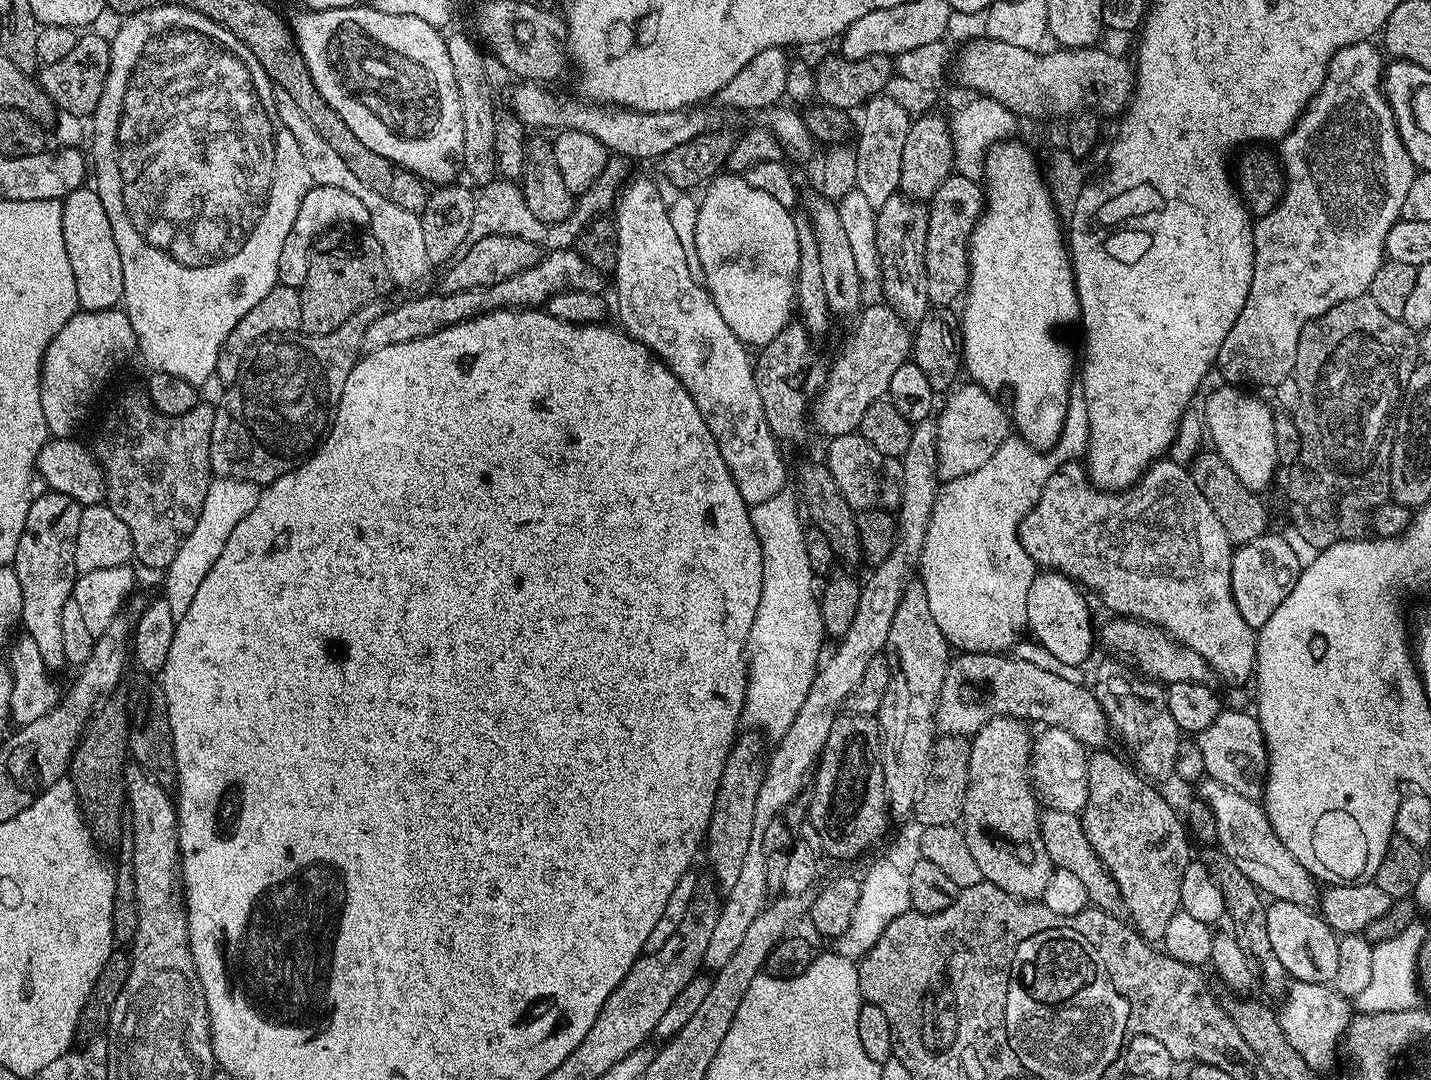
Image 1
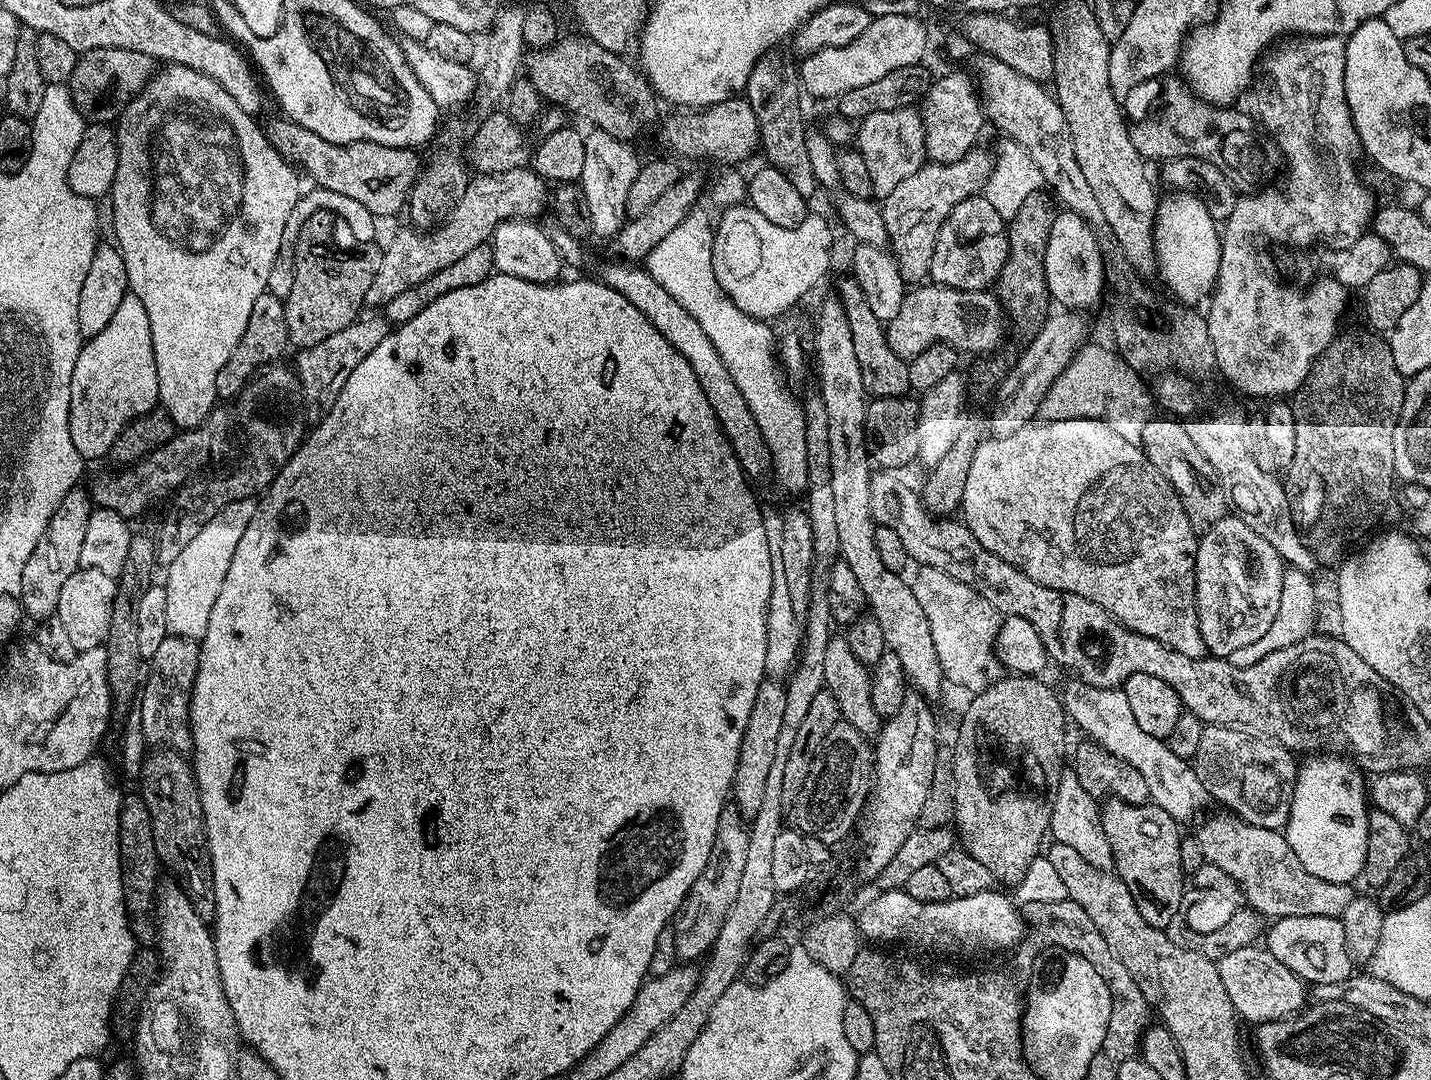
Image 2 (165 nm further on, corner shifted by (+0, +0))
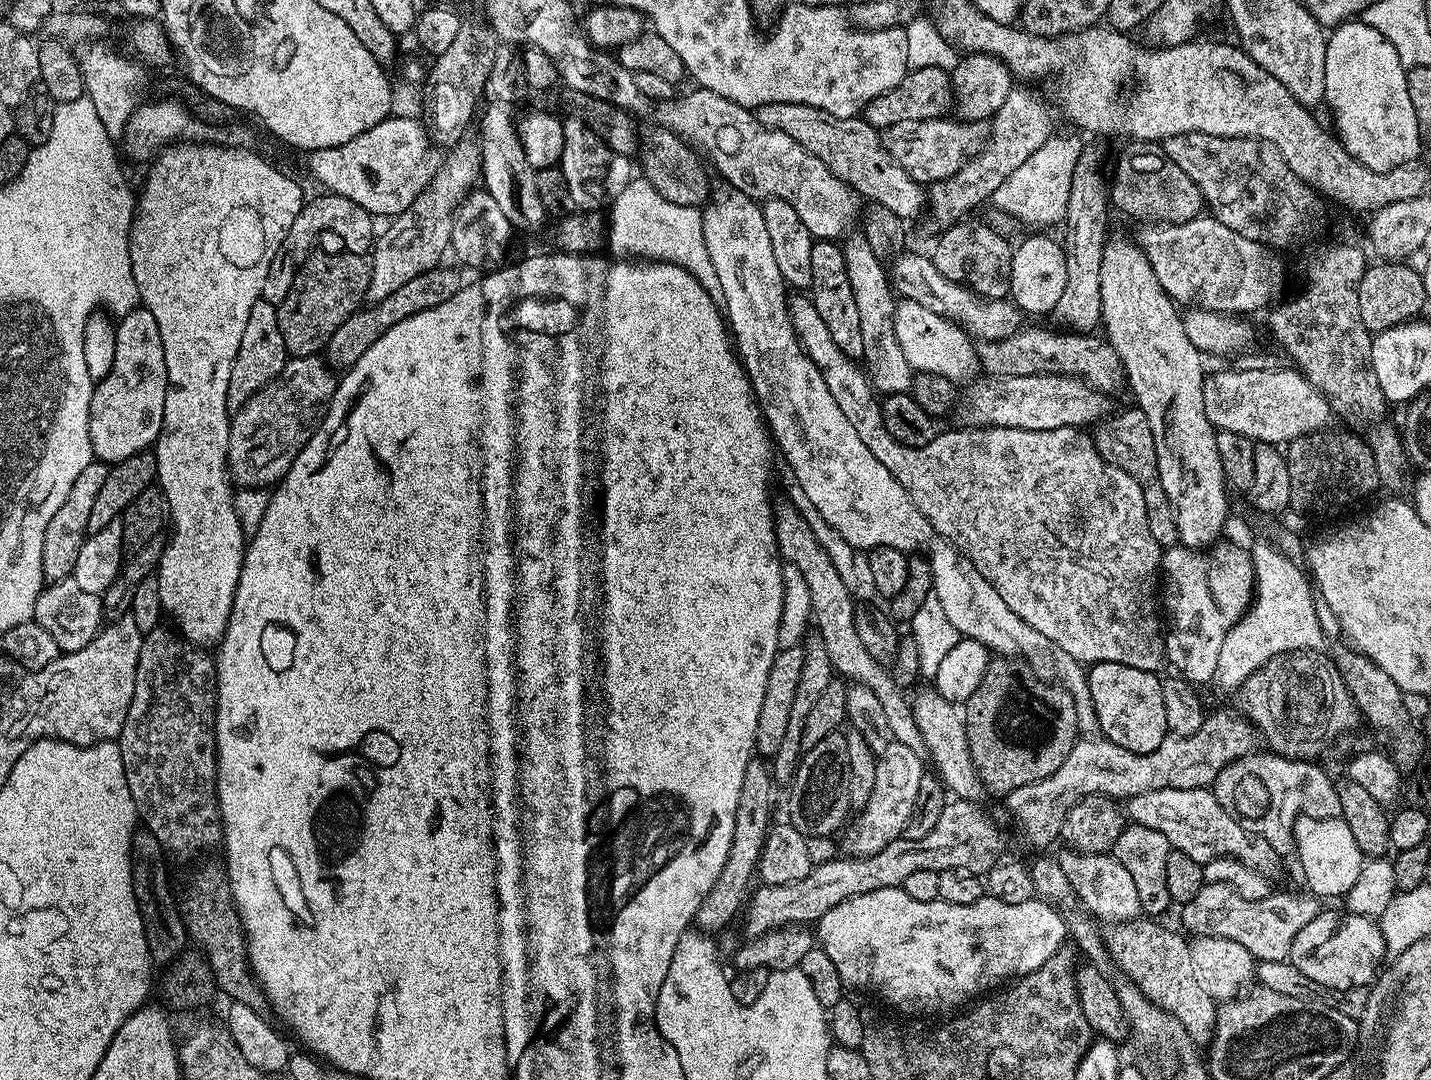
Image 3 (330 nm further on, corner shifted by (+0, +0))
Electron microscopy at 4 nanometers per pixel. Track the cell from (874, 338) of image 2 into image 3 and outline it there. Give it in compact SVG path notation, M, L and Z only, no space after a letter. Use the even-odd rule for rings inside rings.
M816 240L810 250L810 274L812 275L810 289L812 305L814 310L818 310L822 322L826 322L834 342L838 342L838 350L842 350L847 356L853 358L863 357L861 323L846 270L843 247L835 240Z

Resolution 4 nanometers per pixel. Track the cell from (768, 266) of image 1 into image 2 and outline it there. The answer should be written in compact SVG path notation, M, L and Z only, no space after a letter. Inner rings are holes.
M747 202L725 207L719 214L712 237L714 278L742 314L772 322L775 316L790 311L827 274L832 228L822 217L809 214L798 226L783 228L774 226Z

